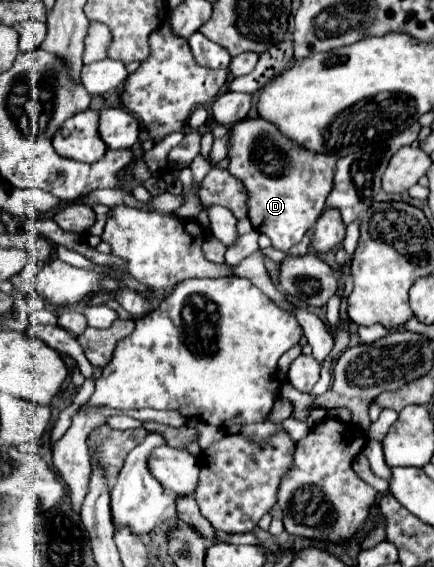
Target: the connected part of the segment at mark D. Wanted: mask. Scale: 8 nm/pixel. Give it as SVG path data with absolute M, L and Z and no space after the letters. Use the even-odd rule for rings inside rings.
M246 118L230 128L230 144L228 144L228 172L238 178L244 188L246 188L246 204L248 204L248 218L252 226L260 232L266 234L272 240L272 248L276 250L290 250L294 244L302 240L308 228L312 228L322 214L326 196L332 190L332 178L334 178L334 168L336 168L336 156L326 156L326 154L314 154L286 136L278 132L276 126L268 124L262 118Z

